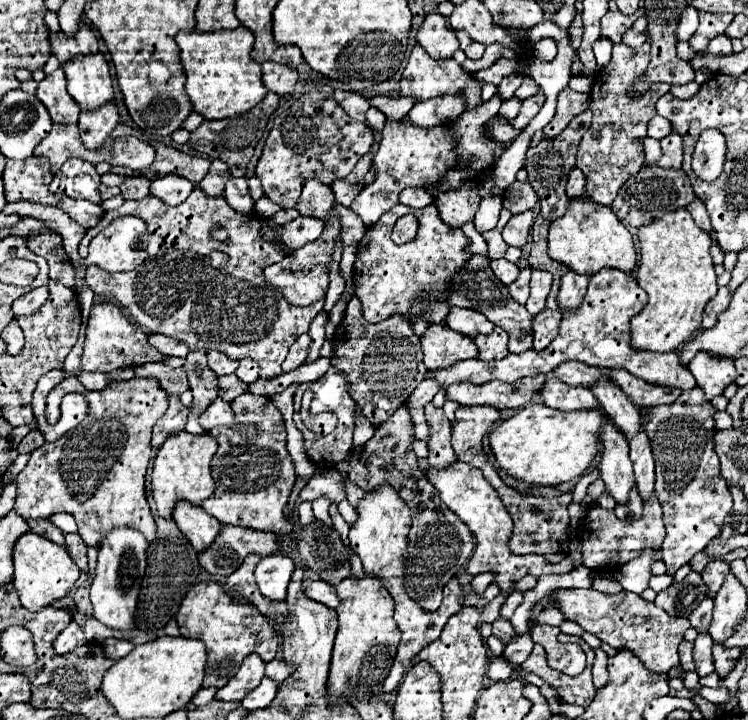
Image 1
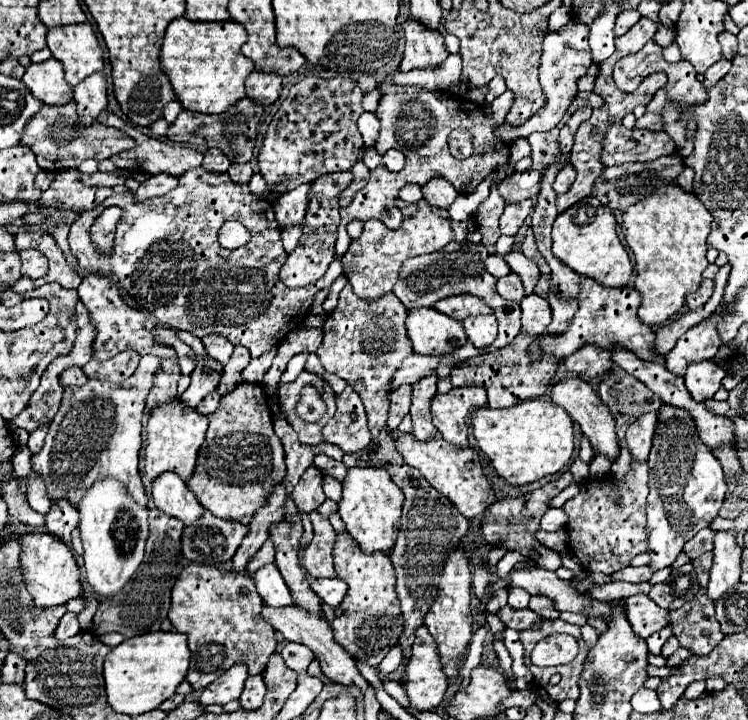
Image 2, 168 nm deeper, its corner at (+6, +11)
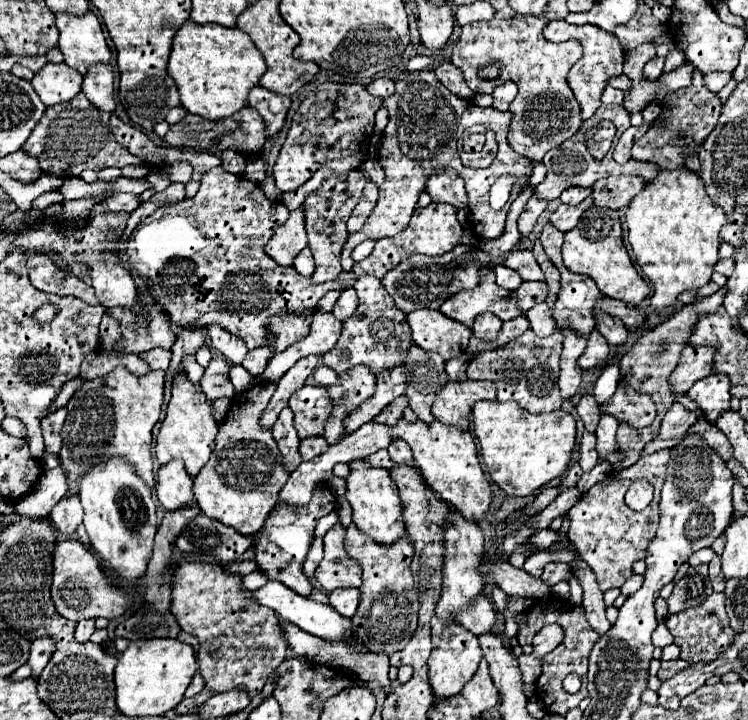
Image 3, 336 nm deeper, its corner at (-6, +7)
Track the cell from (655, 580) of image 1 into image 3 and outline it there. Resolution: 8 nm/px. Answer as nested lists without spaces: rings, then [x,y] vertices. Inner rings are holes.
[[[632,575],[632,577],[628,577],[628,581],[620,587],[620,591],[622,591],[622,595],[632,595],[632,593],[636,593],[640,587],[642,587],[642,581],[644,581],[644,577],[642,575]]]

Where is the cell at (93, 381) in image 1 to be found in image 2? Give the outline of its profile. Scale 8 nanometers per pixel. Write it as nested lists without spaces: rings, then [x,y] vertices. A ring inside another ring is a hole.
[[[70,367],[70,369],[66,369],[66,371],[62,373],[60,381],[62,381],[64,387],[68,387],[68,385],[84,385],[84,383],[88,381],[88,377],[84,375],[82,367]]]

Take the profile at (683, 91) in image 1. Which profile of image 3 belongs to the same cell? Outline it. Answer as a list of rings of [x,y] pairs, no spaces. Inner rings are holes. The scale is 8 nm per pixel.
[[[712,72],[703,76],[705,87],[717,93],[726,85],[726,83],[731,79],[732,74],[729,72]]]

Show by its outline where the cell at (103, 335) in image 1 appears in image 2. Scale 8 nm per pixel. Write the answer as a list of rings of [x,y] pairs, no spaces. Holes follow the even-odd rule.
[[[86,275],[78,287],[78,295],[82,299],[82,303],[88,309],[90,321],[96,329],[96,337],[92,343],[92,359],[98,361],[106,361],[110,357],[114,357],[120,351],[136,351],[140,355],[150,353],[156,357],[176,357],[174,349],[168,349],[168,345],[156,345],[156,337],[152,337],[152,329],[156,327],[152,319],[148,319],[142,311],[126,305],[126,301],[122,299],[120,291],[116,289],[116,285],[102,275]]]

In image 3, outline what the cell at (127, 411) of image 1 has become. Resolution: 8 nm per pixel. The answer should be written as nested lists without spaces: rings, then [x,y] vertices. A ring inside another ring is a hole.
[[[116,367],[112,373],[100,377],[100,379],[92,379],[92,381],[84,381],[84,385],[72,395],[72,399],[68,401],[66,409],[66,421],[62,427],[62,469],[68,473],[68,481],[70,481],[70,491],[68,495],[76,495],[78,489],[78,479],[82,477],[84,471],[88,471],[90,467],[94,467],[100,461],[112,459],[112,457],[126,457],[134,467],[136,473],[146,481],[148,487],[154,487],[154,473],[152,473],[152,453],[150,453],[150,443],[152,443],[152,429],[158,423],[160,417],[160,409],[162,409],[162,397],[164,397],[164,371],[150,371],[142,377],[134,375],[132,371],[128,371],[126,367]]]

